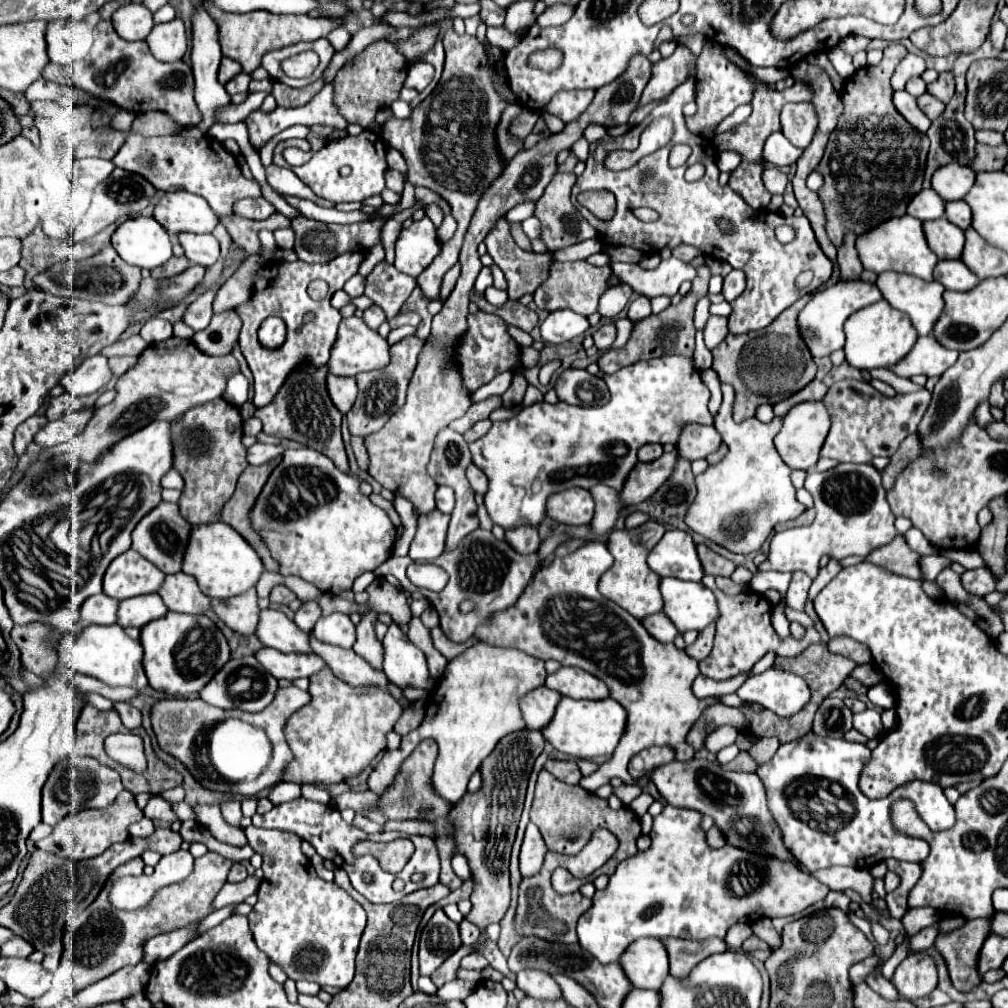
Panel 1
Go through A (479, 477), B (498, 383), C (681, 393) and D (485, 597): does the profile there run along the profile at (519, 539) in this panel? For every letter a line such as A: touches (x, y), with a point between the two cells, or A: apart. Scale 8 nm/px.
A: apart
B: apart
C: touches (521, 526)
D: touches (516, 551)

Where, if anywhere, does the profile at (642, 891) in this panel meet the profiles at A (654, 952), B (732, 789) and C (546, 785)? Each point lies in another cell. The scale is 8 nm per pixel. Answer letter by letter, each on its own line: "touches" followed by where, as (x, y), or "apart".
A: touches (634, 941)
B: touches (684, 809)
C: touches (622, 860)

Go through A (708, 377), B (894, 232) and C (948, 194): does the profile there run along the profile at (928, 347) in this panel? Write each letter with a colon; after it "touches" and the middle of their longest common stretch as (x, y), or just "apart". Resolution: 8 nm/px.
A: apart
B: apart
C: apart

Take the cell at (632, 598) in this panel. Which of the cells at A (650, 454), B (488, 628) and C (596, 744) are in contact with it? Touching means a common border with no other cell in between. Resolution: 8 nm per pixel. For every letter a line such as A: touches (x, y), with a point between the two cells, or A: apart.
A: apart
B: touches (605, 596)
C: apart

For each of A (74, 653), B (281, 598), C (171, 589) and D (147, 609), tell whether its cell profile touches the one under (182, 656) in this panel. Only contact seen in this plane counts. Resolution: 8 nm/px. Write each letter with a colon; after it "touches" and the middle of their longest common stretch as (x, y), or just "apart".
A: touches (142, 663)
B: apart
C: touches (185, 613)
D: touches (153, 620)

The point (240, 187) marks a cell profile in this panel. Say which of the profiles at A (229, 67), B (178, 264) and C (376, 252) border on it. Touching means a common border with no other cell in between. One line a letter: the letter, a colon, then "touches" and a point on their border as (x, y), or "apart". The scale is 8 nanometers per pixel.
A: apart
B: apart
C: apart

